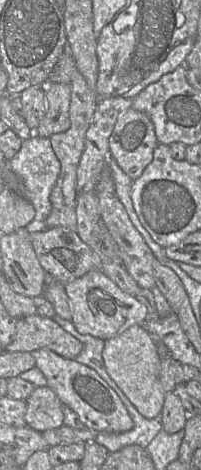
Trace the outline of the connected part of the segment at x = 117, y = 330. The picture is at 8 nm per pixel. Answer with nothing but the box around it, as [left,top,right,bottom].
[64,270,147,341]

